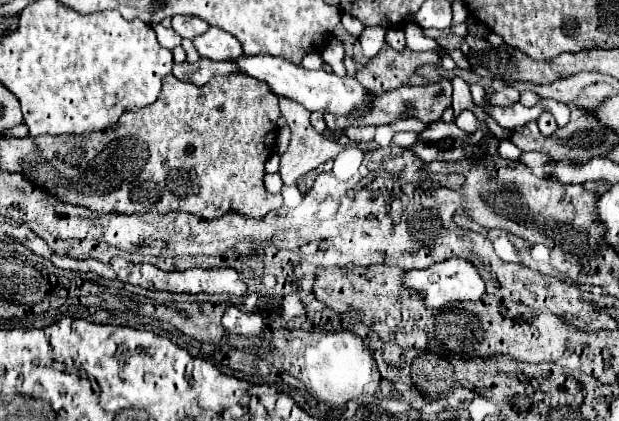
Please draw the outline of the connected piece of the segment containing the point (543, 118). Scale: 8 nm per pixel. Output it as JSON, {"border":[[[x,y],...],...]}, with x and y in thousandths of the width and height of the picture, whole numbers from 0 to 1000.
{"border":[[[877,266],[868,280],[868,295],[871,295],[871,309],[877,314],[877,323],[890,323],[900,309],[900,295],[897,295],[897,280],[890,276],[890,266]]]}

